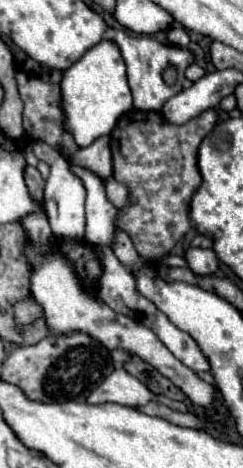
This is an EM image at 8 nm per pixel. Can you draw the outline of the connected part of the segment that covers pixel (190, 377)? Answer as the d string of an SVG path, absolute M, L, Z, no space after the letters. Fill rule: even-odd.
M32 214L22 220L24 232L28 232L28 260L36 264L36 272L32 274L32 296L44 308L46 324L52 334L68 334L68 332L86 332L92 338L100 340L108 350L126 348L128 352L136 352L142 360L148 360L160 374L168 376L188 398L194 406L208 406L216 398L216 388L196 376L188 366L184 366L160 340L158 336L146 328L144 324L128 318L118 316L96 296L84 296L80 292L80 284L76 284L76 276L72 276L72 264L64 260L64 256L52 256L48 252L48 236L52 236L50 224L46 216Z

